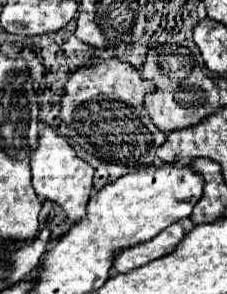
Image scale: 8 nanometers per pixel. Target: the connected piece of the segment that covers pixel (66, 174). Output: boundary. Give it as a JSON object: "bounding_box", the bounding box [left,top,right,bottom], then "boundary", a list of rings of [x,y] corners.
{"bounding_box":[30,128,92,224],"boundary":[[[42,128],[40,142],[34,154],[30,156],[32,166],[32,186],[38,196],[44,196],[46,200],[54,200],[64,212],[66,218],[72,224],[78,224],[86,216],[86,204],[88,196],[92,192],[92,168],[86,160],[82,160],[74,148],[52,128]]]}

